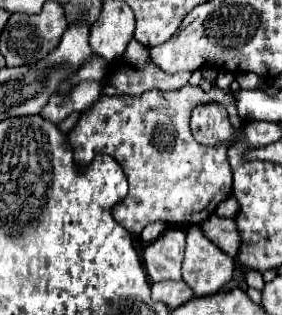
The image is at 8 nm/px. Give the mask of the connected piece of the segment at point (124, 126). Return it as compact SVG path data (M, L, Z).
M187 84L179 92L101 96L81 114L77 126L69 132L69 142L79 166L91 162L95 154L109 154L123 166L129 180L129 194L113 208L113 218L131 234L139 236L141 230L155 220L167 224L201 224L231 196L233 178L225 148L199 144L189 128L191 110L207 102L224 106L229 122L235 124L235 128L243 128L231 94L221 88L203 92Z

